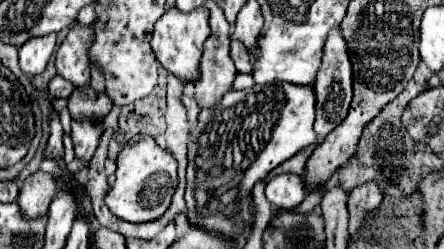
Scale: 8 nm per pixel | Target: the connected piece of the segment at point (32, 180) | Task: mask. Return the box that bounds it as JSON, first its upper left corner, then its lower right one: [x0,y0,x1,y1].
[17,171,57,219]

